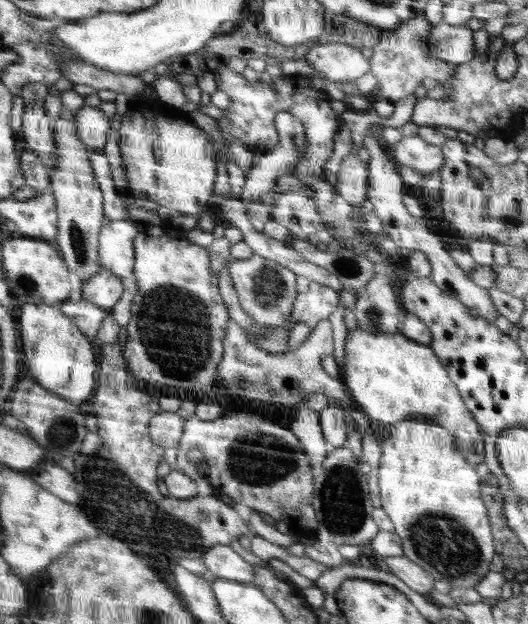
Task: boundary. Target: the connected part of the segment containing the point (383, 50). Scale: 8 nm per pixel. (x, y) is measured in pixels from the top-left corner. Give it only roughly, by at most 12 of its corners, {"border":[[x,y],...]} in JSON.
{"border":[[426,16],[381,29],[368,97],[397,103],[446,83],[454,65],[430,54]]}

